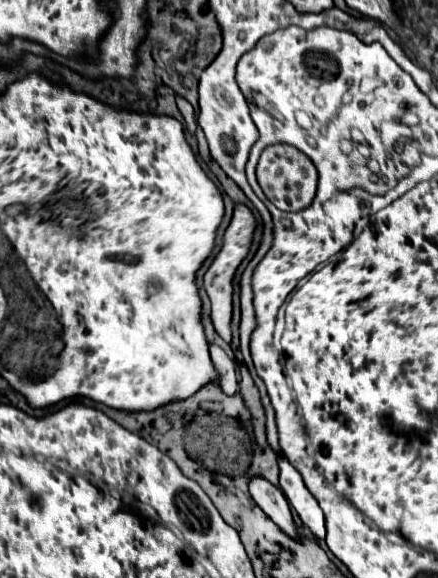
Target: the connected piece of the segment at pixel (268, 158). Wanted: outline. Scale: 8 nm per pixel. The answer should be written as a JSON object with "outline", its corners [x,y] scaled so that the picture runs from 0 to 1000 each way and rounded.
{"outline":[[[662,251],[607,254],[584,285],[584,306],[603,337],[644,365],[685,365],[703,358],[721,337],[721,289],[703,272]]]}

